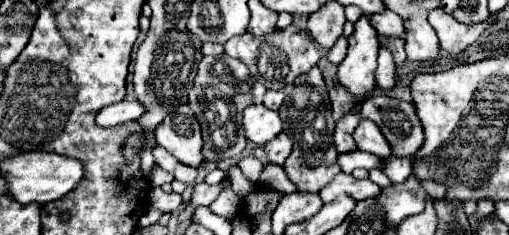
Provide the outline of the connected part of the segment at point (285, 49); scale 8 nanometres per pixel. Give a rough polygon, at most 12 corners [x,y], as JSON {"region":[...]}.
{"region":[[296,25],[224,45],[266,89],[282,89],[320,59]]}

